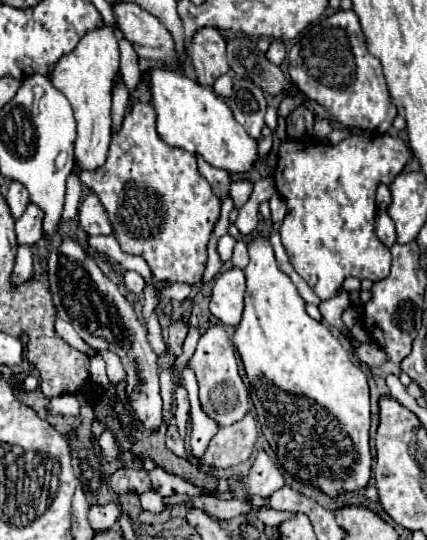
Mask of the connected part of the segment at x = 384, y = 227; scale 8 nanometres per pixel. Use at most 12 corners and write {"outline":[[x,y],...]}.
{"outline":[[386,211],[376,215],[376,235],[384,245],[396,243],[394,221]]}

